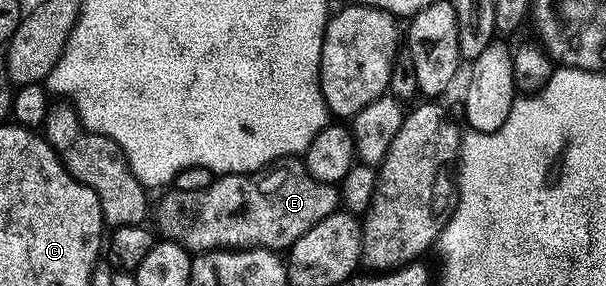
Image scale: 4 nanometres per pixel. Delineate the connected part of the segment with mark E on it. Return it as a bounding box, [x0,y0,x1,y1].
[154,159,342,254]

